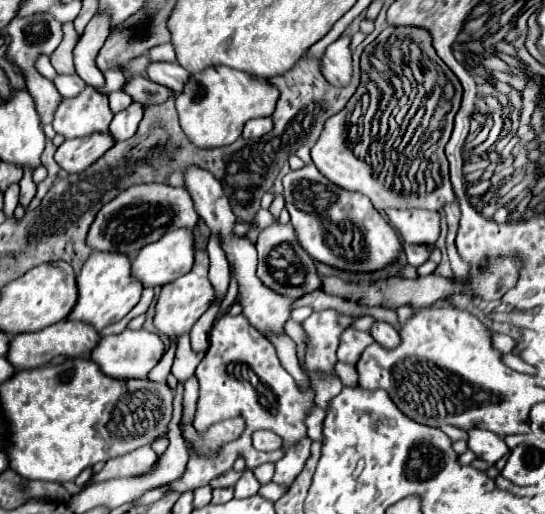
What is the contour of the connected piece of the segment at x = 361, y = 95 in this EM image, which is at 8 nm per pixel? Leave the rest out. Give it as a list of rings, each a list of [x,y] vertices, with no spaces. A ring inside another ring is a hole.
[[[400,28],[394,30],[394,34],[398,34],[400,40],[410,40],[422,50],[424,78],[420,82],[420,106],[414,118],[406,118],[404,126],[390,126],[386,124],[386,118],[374,126],[372,118],[364,116],[370,96],[366,82],[360,82],[346,108],[326,120],[310,156],[314,166],[332,184],[368,196],[378,212],[386,208],[426,208],[438,212],[456,200],[448,180],[444,146],[452,134],[454,116],[460,108],[462,86],[454,72],[436,56],[426,30]]]

